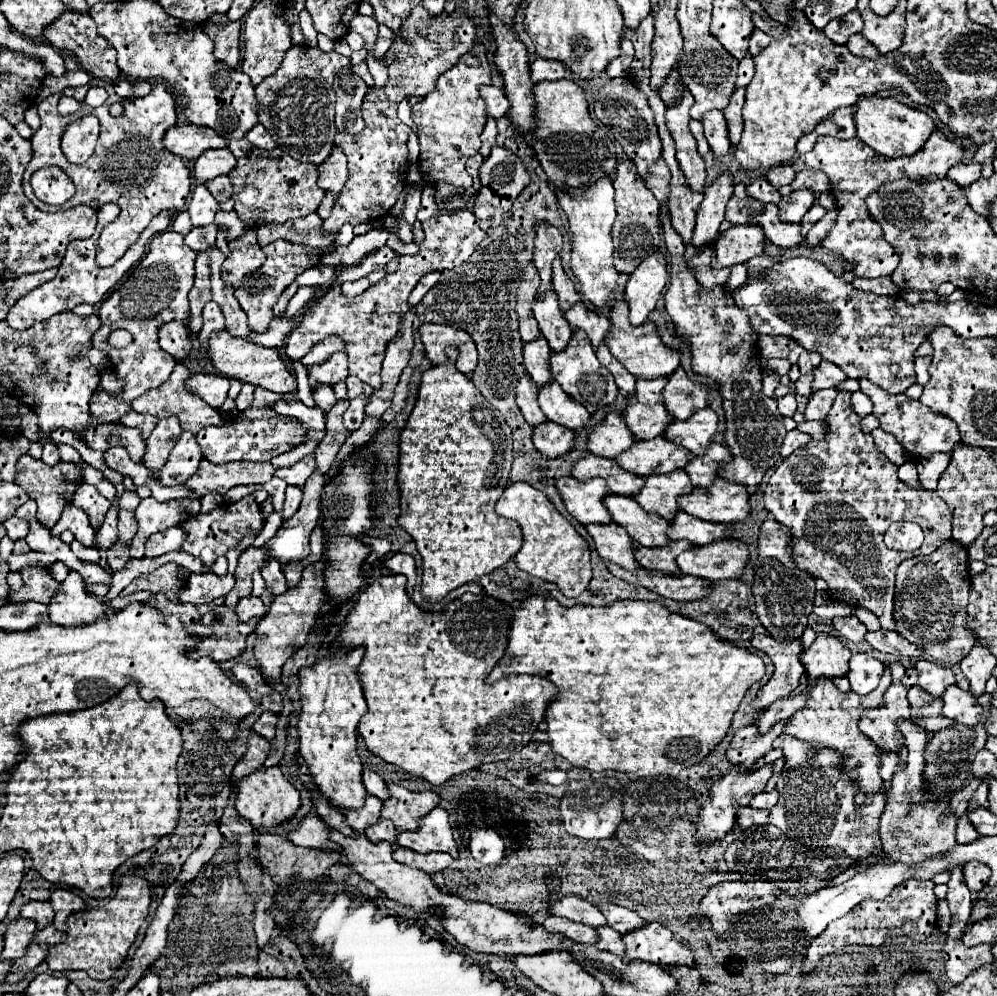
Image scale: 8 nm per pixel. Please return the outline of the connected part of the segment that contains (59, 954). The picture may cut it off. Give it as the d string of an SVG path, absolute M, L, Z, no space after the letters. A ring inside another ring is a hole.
M124 875L116 889L116 895L106 903L104 909L86 909L68 915L66 941L48 949L46 963L52 971L82 969L92 979L110 979L112 971L122 965L134 943L142 921L150 907L150 885L146 879L136 875Z

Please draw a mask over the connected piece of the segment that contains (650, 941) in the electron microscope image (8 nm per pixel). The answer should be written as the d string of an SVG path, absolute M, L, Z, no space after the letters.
M646 923L622 935L626 953L622 959L650 961L660 965L692 965L694 957L686 947L678 945L674 935L662 923Z

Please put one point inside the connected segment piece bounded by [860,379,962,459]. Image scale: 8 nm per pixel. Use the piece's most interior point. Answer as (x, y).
(921, 432)

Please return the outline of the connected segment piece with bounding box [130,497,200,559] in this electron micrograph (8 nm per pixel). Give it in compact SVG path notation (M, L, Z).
M154 497L142 499L142 503L136 507L138 531L130 545L130 557L142 559L144 543L148 541L150 535L188 521L198 513L198 509L200 509L200 501L192 501L192 499L174 499L166 503L158 503Z

